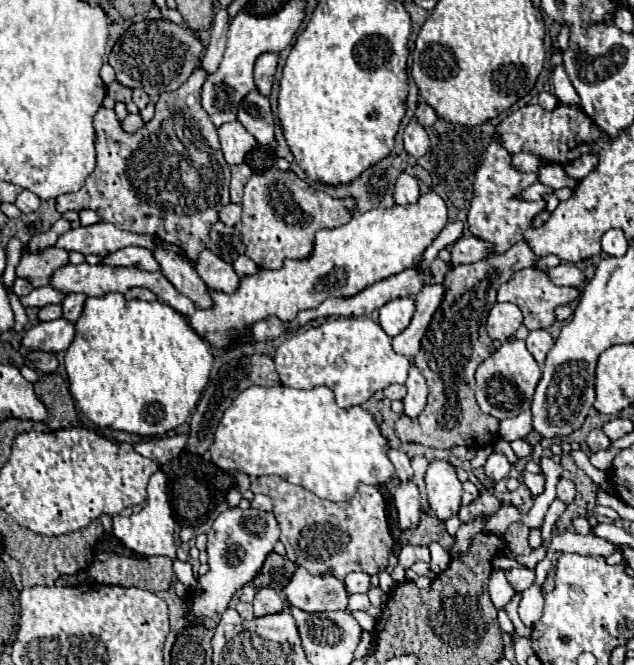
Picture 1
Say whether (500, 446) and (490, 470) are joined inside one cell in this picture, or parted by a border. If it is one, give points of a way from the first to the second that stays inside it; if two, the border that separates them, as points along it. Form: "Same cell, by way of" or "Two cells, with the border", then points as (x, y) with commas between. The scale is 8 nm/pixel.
Two cells, with the border (494, 452), (496, 452), (496, 454), (505, 454), (505, 456), (507, 456), (508, 460), (511, 462), (513, 467)

